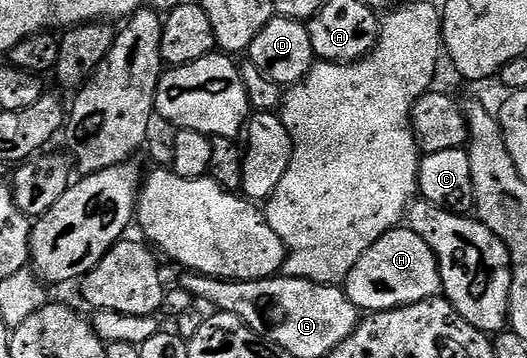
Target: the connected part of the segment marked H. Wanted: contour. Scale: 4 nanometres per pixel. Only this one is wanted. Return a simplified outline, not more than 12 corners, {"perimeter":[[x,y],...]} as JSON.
{"perimeter":[[387,231],[353,265],[349,301],[392,311],[440,294],[417,233]]}

